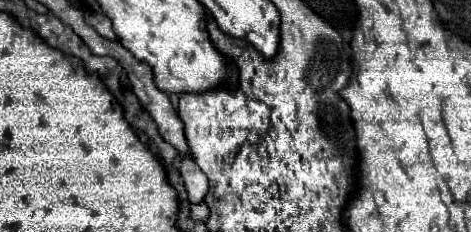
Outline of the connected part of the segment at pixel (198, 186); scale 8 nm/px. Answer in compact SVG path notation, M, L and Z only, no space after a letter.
M182 156L180 174L184 178L184 184L186 184L190 202L192 204L202 204L204 202L204 196L208 194L208 178L200 172L200 168L188 156Z

